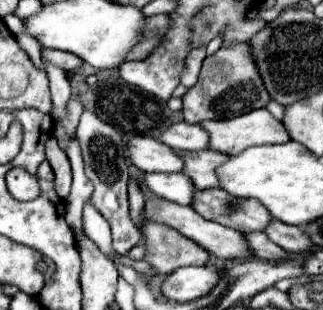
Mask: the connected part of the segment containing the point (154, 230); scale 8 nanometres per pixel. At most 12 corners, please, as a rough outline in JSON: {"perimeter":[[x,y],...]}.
{"perimeter":[[144,218],[144,260],[158,274],[204,266],[210,254],[166,224]]}

